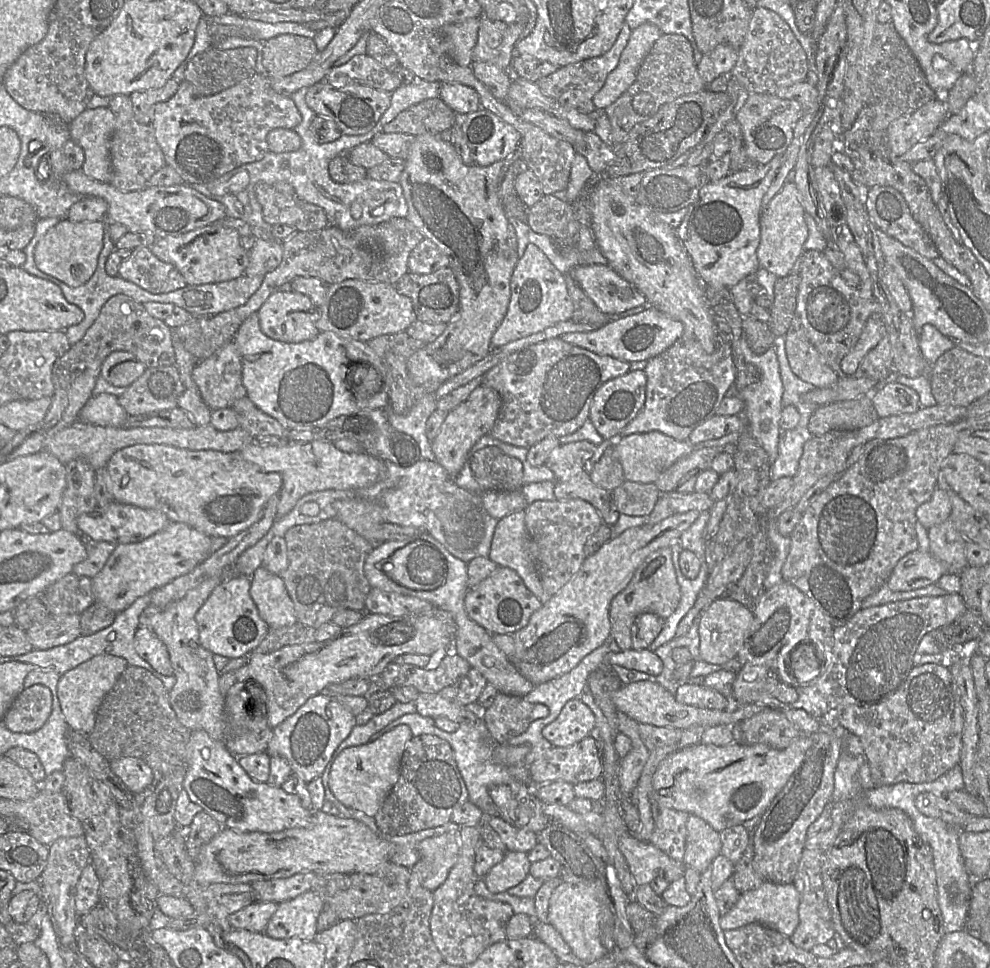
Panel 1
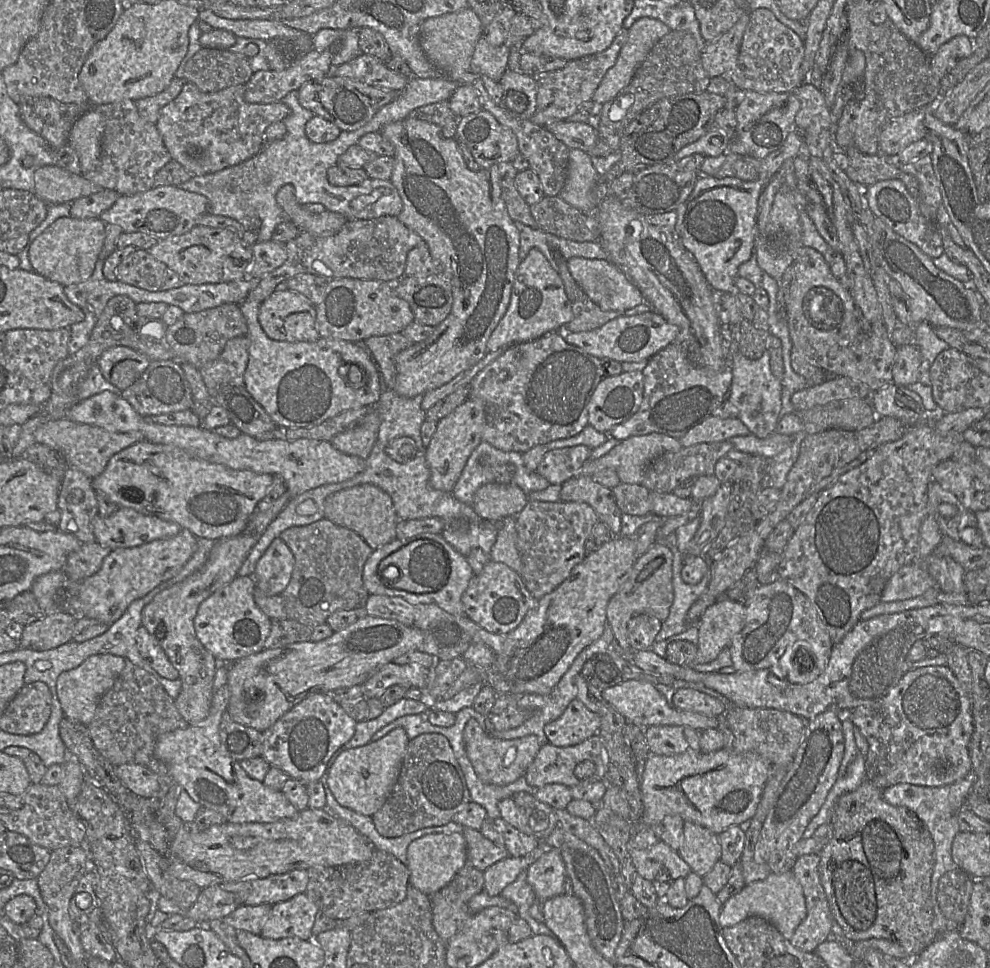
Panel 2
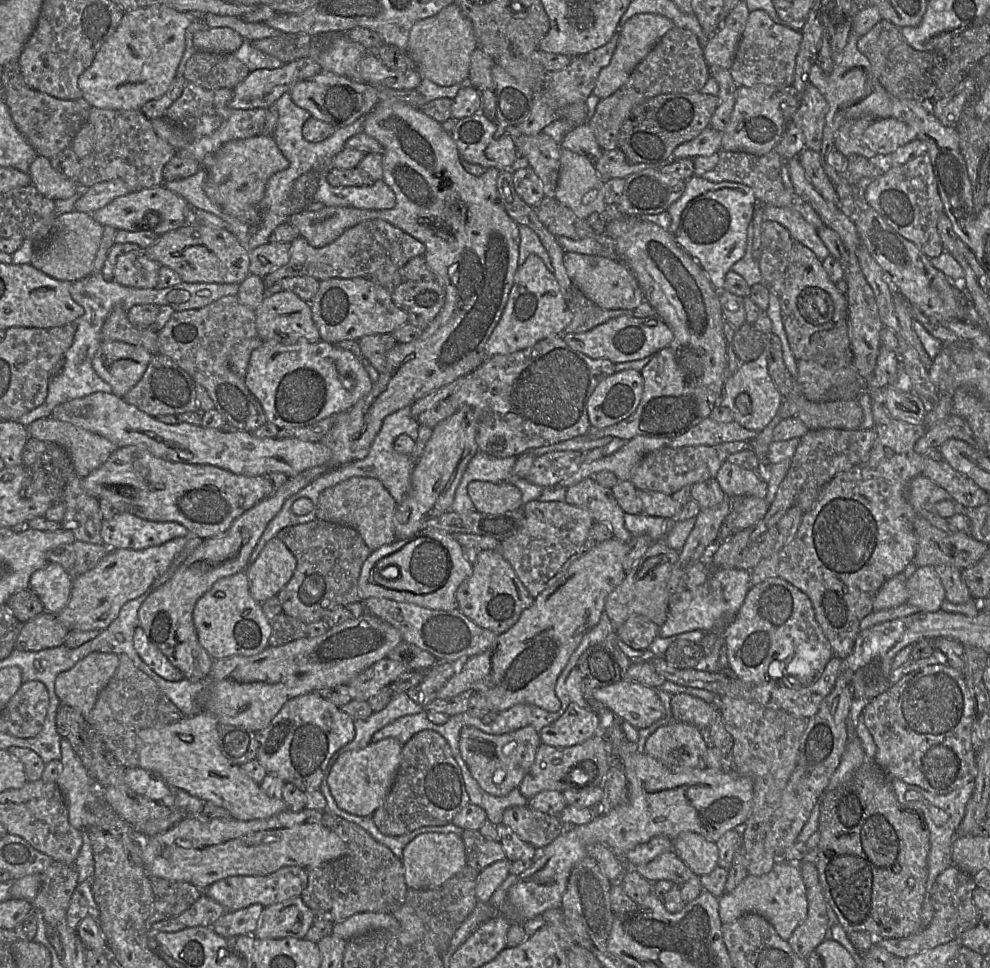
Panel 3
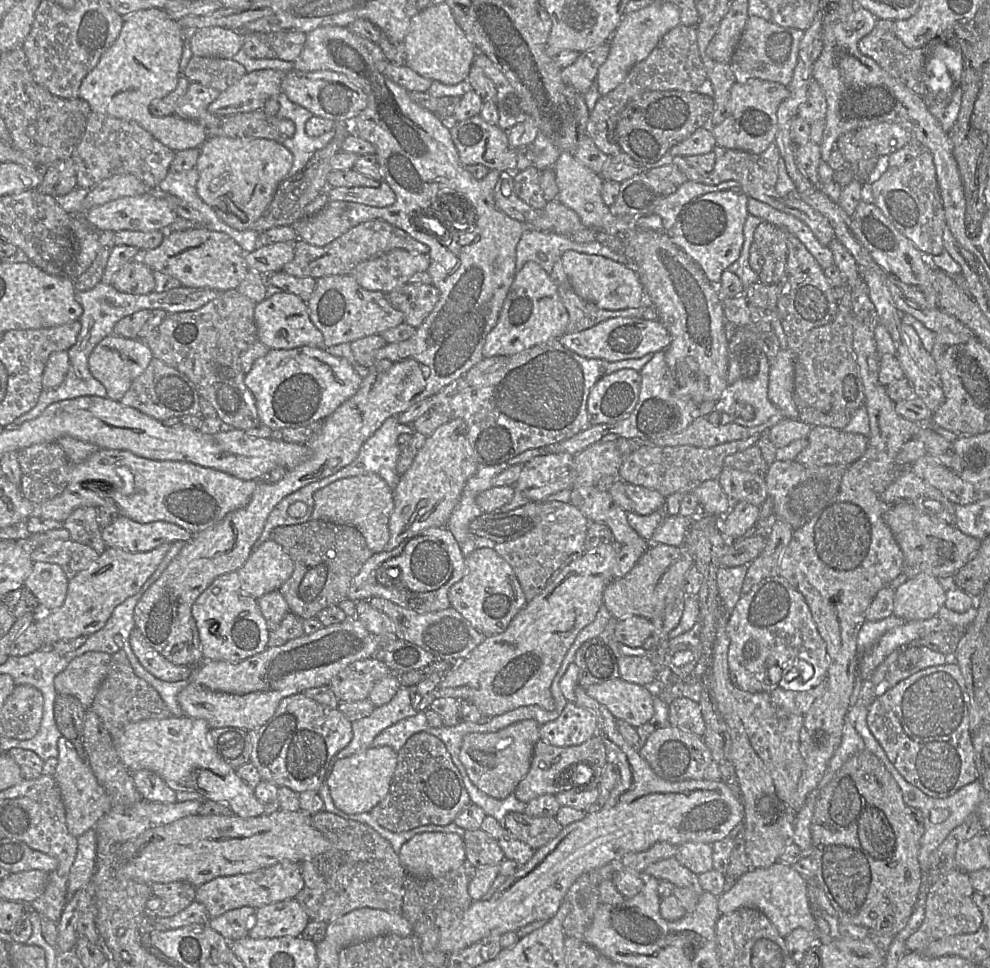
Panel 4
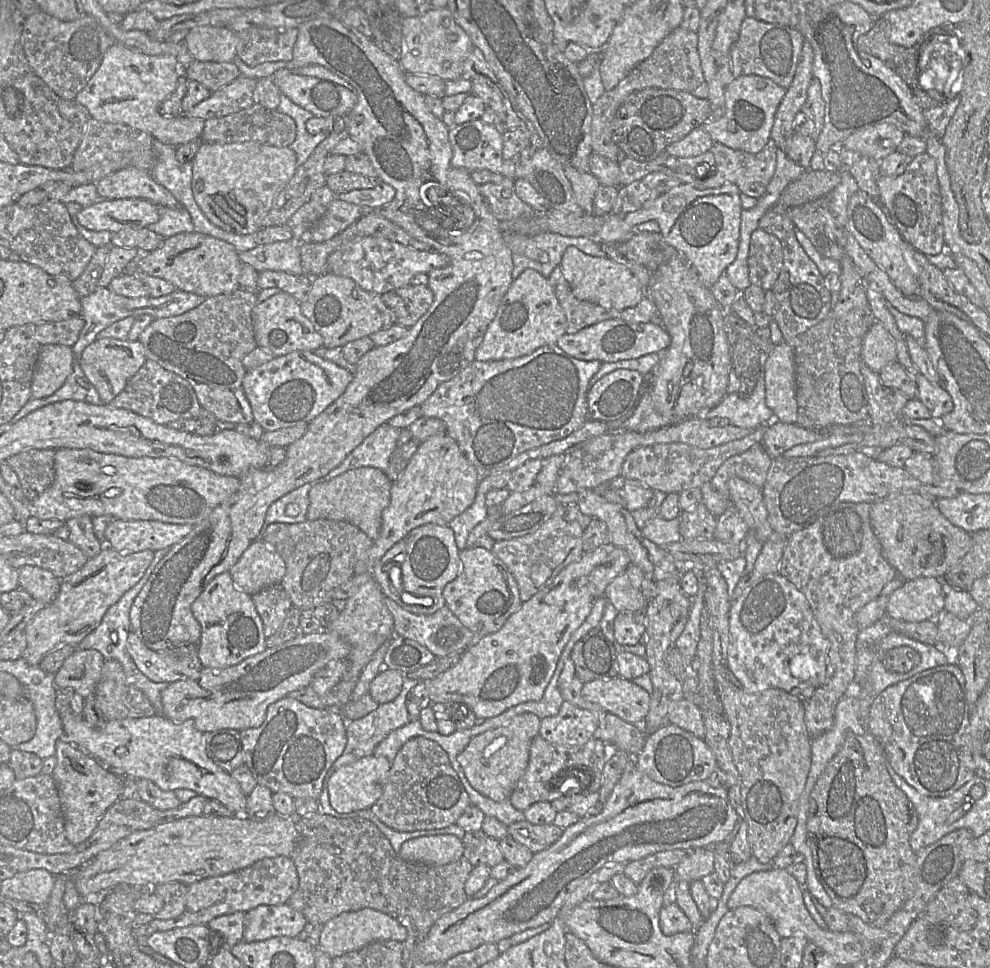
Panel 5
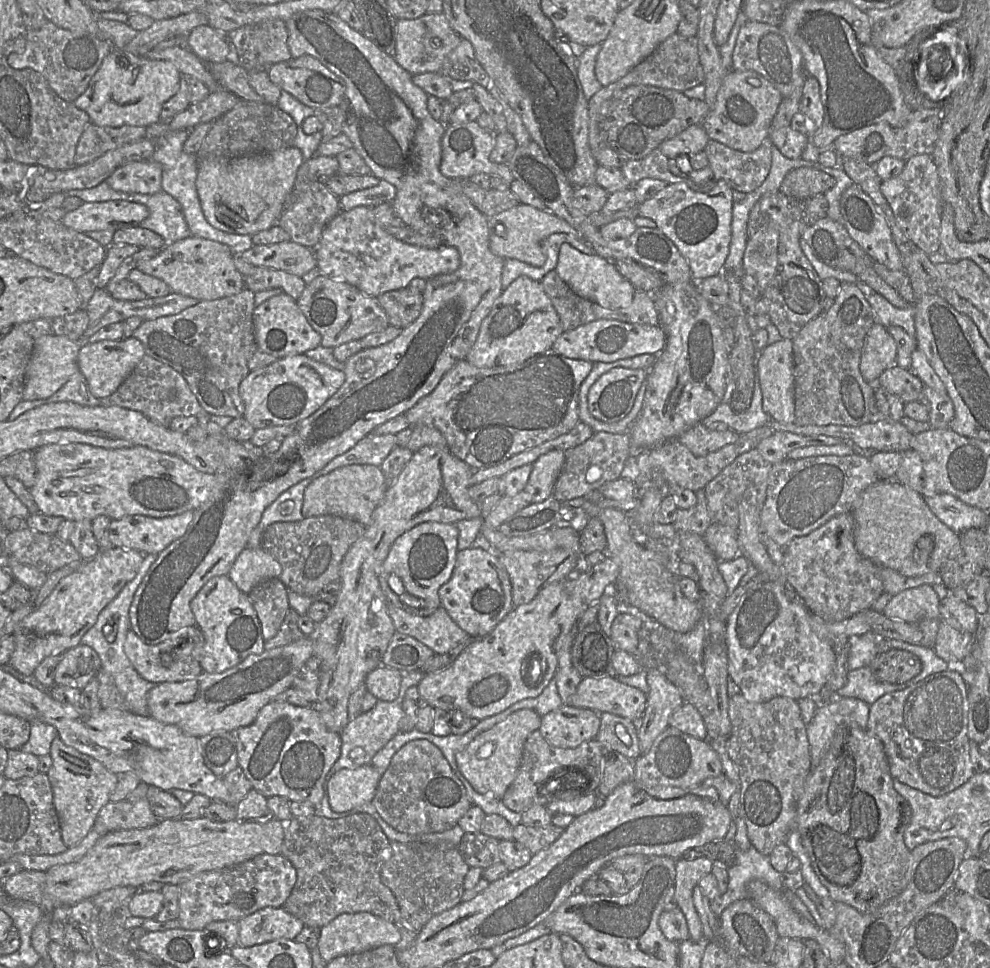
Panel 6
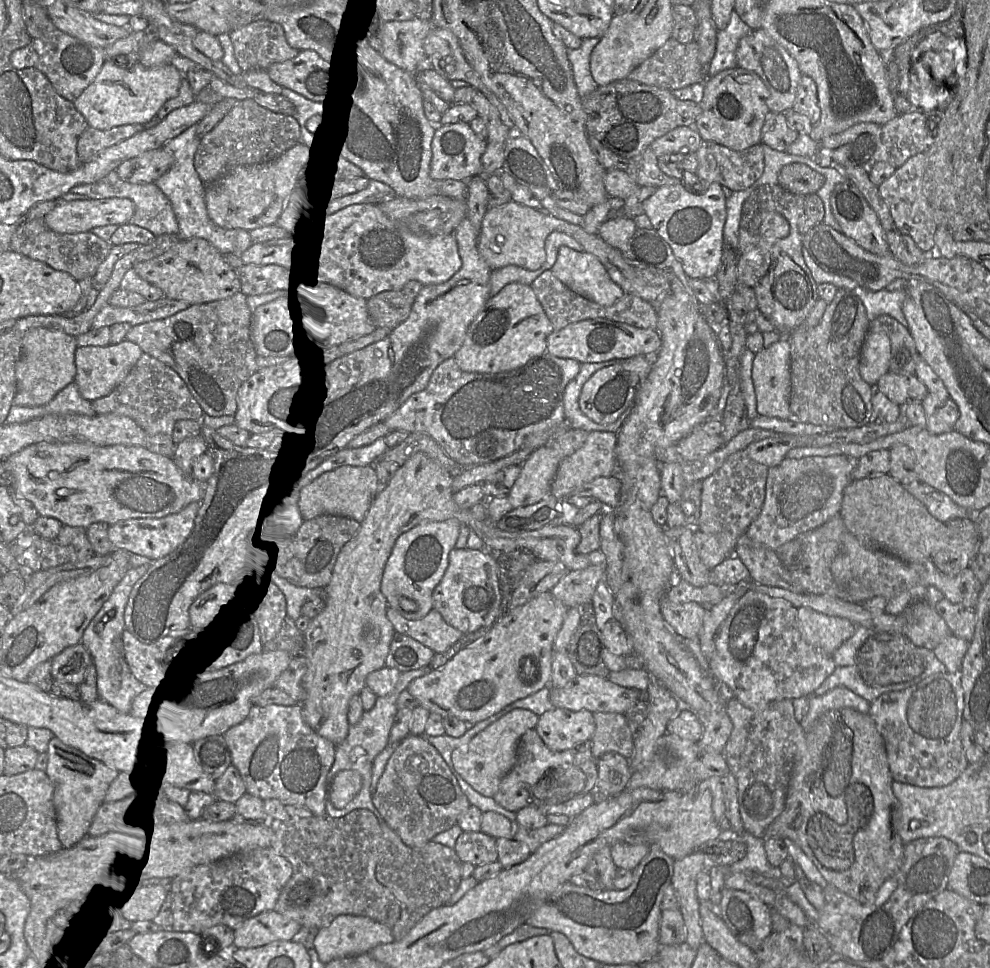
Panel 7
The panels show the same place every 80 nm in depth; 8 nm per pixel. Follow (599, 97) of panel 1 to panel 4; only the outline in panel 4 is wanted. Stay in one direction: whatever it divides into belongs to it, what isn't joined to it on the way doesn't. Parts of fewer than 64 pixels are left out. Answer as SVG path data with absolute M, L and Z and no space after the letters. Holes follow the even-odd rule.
M654 1L640 10L625 14L609 39L610 51L597 73L598 91L604 96L624 81L631 68L649 56L660 39L680 24L677 6L668 1Z

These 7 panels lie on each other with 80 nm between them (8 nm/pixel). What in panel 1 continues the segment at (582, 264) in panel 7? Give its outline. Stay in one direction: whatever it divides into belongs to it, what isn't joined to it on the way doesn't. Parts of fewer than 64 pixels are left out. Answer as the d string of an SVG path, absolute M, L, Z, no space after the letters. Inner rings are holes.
M607 264L575 266L570 275L605 314L619 314L648 305L645 296Z

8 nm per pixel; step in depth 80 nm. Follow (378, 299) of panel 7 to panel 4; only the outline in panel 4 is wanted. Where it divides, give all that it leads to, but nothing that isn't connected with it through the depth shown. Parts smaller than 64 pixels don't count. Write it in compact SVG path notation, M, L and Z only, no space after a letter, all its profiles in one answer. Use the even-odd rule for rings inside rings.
M405 283L386 294L390 304L404 315L404 322L417 328L439 300L437 287L423 283Z

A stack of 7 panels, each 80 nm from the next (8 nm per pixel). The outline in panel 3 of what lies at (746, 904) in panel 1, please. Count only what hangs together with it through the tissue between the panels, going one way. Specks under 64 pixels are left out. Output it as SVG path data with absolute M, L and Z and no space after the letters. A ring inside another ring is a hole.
M776 861L768 873L760 876L748 874L733 891L719 897L719 916L723 924L749 912L766 918L778 935L787 941L794 929L804 922L808 913L806 887L798 864Z

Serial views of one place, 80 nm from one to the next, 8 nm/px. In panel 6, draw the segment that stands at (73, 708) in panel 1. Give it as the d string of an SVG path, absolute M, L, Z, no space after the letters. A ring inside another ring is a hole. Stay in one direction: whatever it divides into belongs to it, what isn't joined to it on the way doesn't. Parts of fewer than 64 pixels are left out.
M80 643L65 651L57 665L54 684L84 689L101 669L101 660L91 647Z

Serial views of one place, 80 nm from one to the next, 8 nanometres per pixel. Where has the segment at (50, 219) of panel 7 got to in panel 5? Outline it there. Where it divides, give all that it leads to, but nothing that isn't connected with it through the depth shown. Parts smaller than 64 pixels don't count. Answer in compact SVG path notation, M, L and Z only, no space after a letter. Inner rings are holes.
M143 199L105 200L83 207L78 222L92 231L117 233L125 229L147 228L160 219L159 206Z

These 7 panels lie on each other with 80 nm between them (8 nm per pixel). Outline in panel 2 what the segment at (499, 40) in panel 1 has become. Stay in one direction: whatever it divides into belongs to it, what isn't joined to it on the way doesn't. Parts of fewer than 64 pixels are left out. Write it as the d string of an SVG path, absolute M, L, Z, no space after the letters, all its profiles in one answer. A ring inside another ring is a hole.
M482 35L476 43L470 70L499 82L503 73L508 69L509 55L510 48L507 45L493 46Z

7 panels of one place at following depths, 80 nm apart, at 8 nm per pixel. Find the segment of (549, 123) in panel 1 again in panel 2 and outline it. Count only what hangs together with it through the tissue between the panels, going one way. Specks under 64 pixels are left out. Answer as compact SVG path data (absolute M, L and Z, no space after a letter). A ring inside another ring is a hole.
M555 121L544 126L555 138L570 149L588 152L599 140L597 130L587 122Z

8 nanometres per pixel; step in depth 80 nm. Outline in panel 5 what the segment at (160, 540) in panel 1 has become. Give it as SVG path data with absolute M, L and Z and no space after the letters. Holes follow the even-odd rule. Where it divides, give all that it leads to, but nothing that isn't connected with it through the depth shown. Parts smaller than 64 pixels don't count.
M109 546L103 549L75 573L60 580L60 590L53 602L41 609L23 630L27 647L22 657L29 665L39 665L51 650L63 644L78 645L97 628L106 611L143 576L152 562L154 552L119 552Z

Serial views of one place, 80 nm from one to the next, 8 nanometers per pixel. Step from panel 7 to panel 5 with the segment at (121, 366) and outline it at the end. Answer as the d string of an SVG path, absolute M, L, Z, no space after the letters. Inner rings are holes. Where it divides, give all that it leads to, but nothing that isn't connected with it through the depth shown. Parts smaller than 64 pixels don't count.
M99 338L84 349L79 362L84 374L96 388L102 403L108 404L124 389L146 360L145 347L139 339Z

